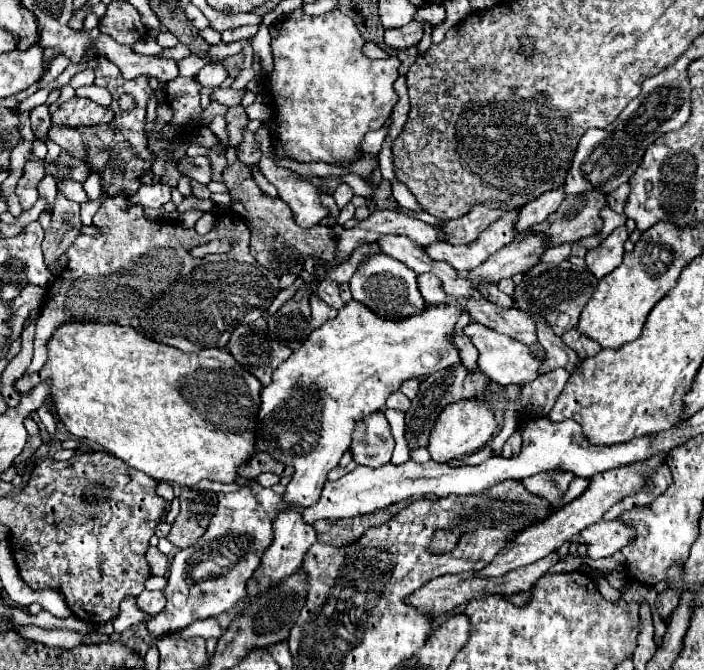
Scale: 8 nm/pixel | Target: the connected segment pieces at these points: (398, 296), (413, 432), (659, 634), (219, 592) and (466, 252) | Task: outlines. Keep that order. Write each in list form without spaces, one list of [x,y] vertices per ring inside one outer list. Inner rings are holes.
[[[376,253],[362,261],[350,279],[352,297],[382,317],[406,317],[424,309],[424,299],[416,287],[416,273],[386,253]]]
[[[462,363],[460,365],[452,365],[448,369],[436,371],[432,375],[428,375],[418,389],[418,395],[412,401],[412,407],[406,413],[406,441],[410,445],[410,449],[416,447],[424,447],[428,445],[428,435],[432,431],[432,425],[440,413],[440,409],[444,409],[444,405],[452,403],[452,401],[460,401],[460,399],[468,399],[472,397],[472,393],[484,393],[486,385],[490,383],[490,377],[486,373],[472,373],[468,371]]]
[[[652,605],[652,617],[654,620],[654,628],[655,628],[654,641],[657,645],[657,648],[659,648],[660,645],[662,644],[662,639],[666,632],[666,624],[662,622],[660,616],[658,615],[657,609],[656,607],[654,607],[654,605]]]
[[[250,483],[236,493],[218,493],[216,517],[212,517],[212,525],[208,525],[204,537],[172,557],[168,587],[164,589],[168,603],[158,615],[148,619],[152,637],[170,635],[196,619],[216,617],[246,597],[246,581],[260,565],[264,549],[272,543],[272,519],[286,509],[282,495],[284,487],[280,483],[274,487]]]
[[[510,211],[502,215],[496,223],[492,223],[486,231],[480,233],[476,241],[470,245],[450,245],[450,243],[436,243],[426,247],[426,253],[432,261],[446,261],[458,271],[472,271],[482,265],[492,253],[502,249],[504,245],[512,243],[514,239],[514,217],[518,211]]]

